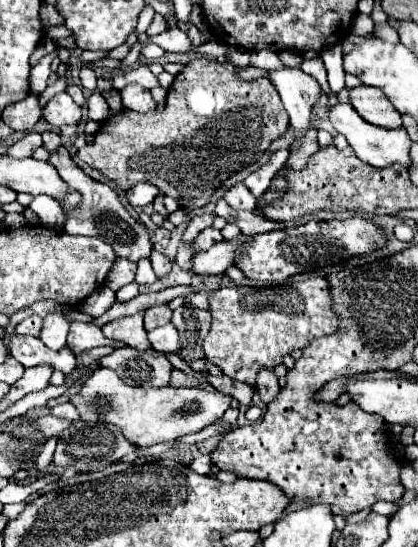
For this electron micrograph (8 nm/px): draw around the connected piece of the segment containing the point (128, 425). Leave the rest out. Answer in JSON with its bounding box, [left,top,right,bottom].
[71,369,231,447]

